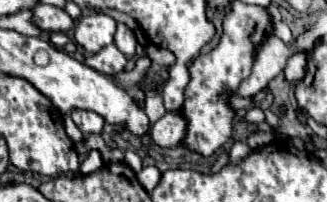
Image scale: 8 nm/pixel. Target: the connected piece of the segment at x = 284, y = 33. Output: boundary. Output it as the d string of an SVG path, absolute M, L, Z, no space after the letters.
M278 21L278 23L272 23L272 35L276 35L278 39L282 39L284 43L292 43L294 39L292 39L292 33L290 33L290 29L288 29L288 25L284 23L284 21Z

